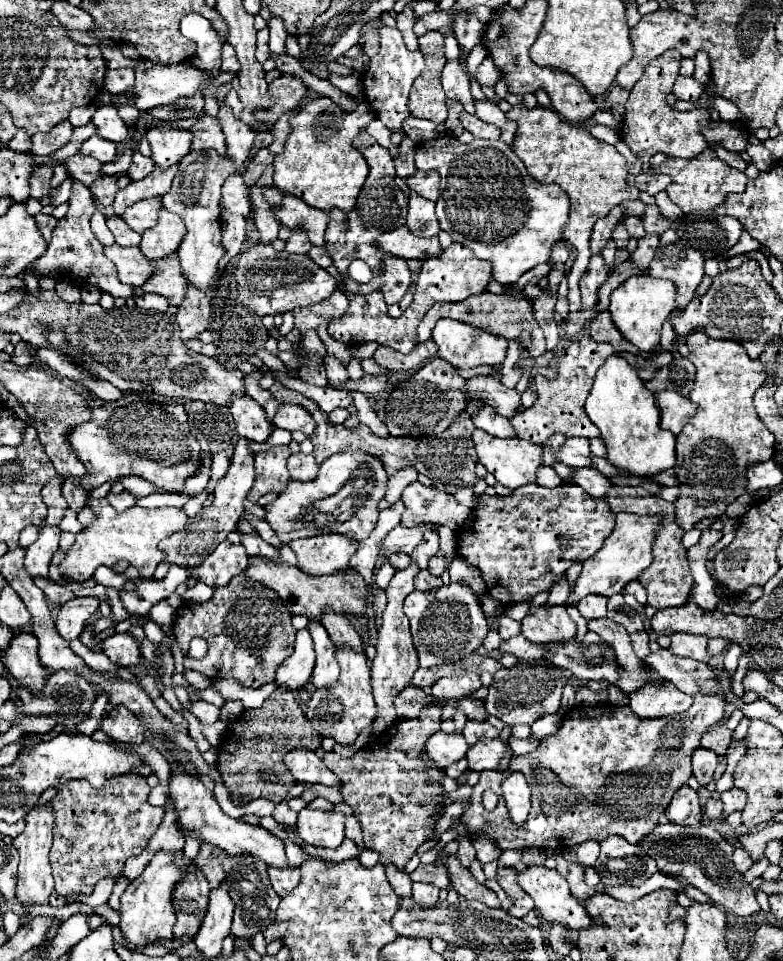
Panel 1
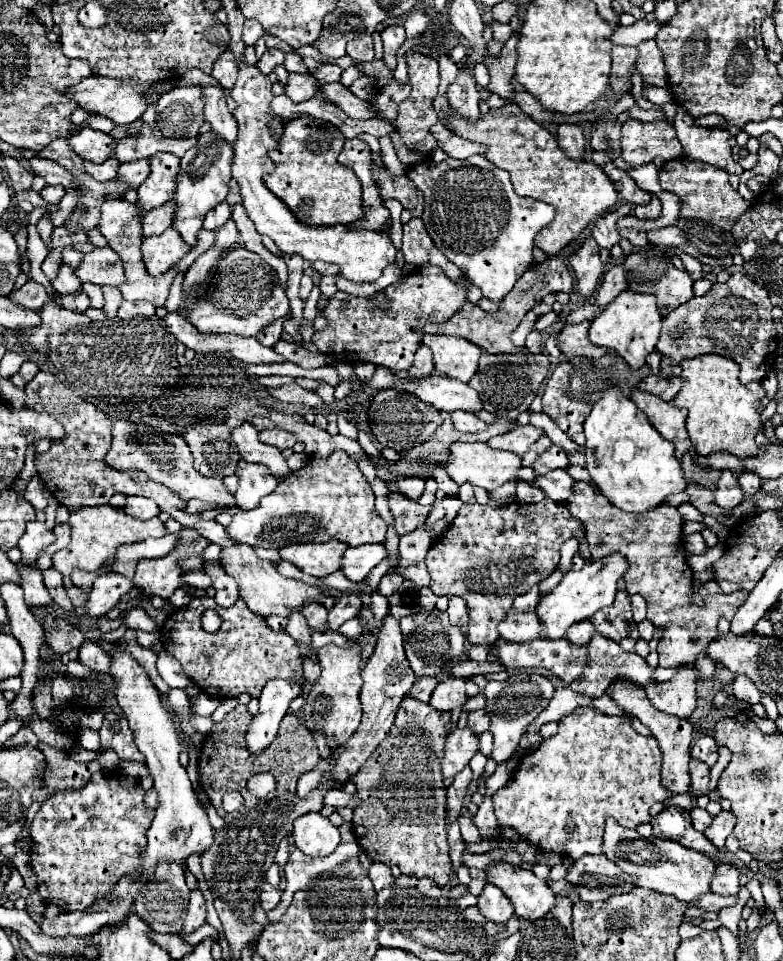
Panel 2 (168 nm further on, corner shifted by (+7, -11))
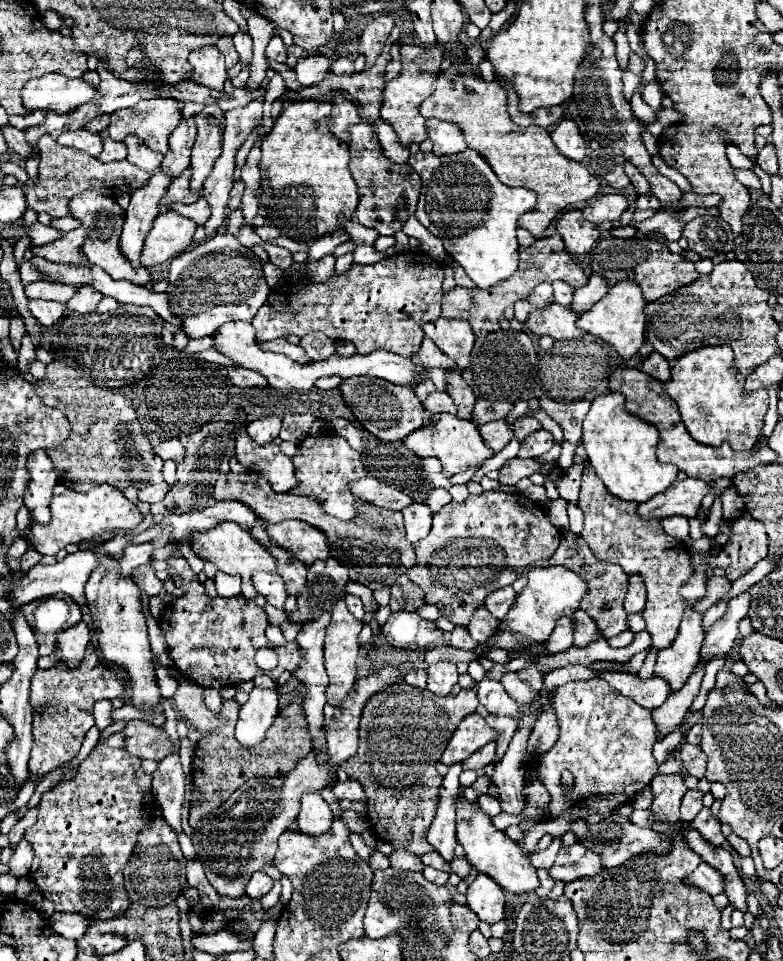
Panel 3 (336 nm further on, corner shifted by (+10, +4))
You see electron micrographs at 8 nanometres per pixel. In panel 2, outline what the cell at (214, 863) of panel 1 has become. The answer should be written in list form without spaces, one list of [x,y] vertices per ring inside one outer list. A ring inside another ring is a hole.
[[[194,889],[190,893],[190,905],[188,905],[188,917],[186,917],[186,929],[180,935],[186,935],[200,925],[206,923],[206,899],[200,889]]]

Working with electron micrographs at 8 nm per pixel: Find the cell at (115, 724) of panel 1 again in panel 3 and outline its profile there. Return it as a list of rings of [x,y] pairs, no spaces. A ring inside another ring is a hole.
[[[129,720],[125,726],[125,748],[129,754],[137,758],[149,758],[149,760],[163,760],[167,754],[175,750],[169,734],[143,722],[143,720]]]

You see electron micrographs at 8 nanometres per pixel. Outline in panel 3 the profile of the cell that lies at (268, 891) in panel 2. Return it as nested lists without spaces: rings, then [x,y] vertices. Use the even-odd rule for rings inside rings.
[[[255,872],[255,874],[251,876],[245,892],[247,892],[251,898],[261,898],[261,896],[265,896],[267,892],[271,892],[273,884],[275,884],[275,880],[273,880],[271,876],[267,876],[265,872]]]

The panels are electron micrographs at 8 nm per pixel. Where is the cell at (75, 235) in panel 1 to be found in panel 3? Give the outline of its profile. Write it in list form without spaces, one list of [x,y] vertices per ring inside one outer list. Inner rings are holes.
[[[85,284],[85,286],[77,288],[75,296],[67,302],[67,308],[77,314],[91,314],[91,312],[95,312],[101,298],[103,298],[101,292],[97,292],[93,286]]]

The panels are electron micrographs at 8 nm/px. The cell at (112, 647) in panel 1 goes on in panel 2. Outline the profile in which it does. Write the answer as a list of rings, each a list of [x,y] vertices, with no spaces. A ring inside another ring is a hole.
[[[86,641],[82,647],[80,647],[80,657],[78,657],[80,663],[88,665],[92,671],[102,671],[102,673],[108,673],[110,671],[110,663],[112,663],[112,657],[108,651],[104,651],[100,645],[96,645],[94,641]]]

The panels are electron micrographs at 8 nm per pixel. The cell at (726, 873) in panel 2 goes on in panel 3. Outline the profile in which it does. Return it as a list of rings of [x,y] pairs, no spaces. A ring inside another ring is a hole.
[[[703,862],[683,882],[707,892],[709,896],[717,896],[723,892],[723,876],[719,876],[719,872],[715,872],[715,868],[711,868],[709,864],[703,864]]]

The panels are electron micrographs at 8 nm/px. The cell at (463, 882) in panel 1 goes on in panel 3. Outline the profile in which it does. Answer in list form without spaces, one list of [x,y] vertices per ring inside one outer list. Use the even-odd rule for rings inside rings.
[[[405,682],[391,684],[383,692],[377,692],[375,696],[367,700],[367,706],[363,708],[361,722],[359,722],[357,754],[347,758],[347,762],[343,762],[341,768],[349,774],[349,778],[357,780],[363,786],[367,794],[367,818],[365,820],[379,840],[389,842],[393,848],[409,848],[417,856],[433,850],[431,844],[427,842],[427,828],[431,826],[431,820],[435,818],[437,804],[439,804],[441,776],[437,774],[435,764],[439,762],[459,722],[475,714],[477,706],[479,706],[477,686],[465,688],[457,696],[441,698],[441,696],[431,694],[429,690],[421,690]]]

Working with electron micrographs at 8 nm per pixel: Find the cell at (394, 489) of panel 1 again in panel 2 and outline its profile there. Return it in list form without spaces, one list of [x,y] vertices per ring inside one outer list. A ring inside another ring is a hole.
[[[398,477],[392,481],[400,493],[406,493],[412,499],[418,499],[422,489],[424,489],[424,481],[418,477]]]

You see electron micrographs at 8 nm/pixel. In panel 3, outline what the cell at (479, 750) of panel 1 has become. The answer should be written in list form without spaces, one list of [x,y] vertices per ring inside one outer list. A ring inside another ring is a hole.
[[[461,764],[449,766],[447,776],[441,784],[441,796],[439,796],[439,808],[437,816],[429,828],[427,840],[435,848],[435,852],[441,854],[445,862],[453,860],[453,850],[457,846],[455,840],[455,804],[459,798],[459,774],[463,772]]]

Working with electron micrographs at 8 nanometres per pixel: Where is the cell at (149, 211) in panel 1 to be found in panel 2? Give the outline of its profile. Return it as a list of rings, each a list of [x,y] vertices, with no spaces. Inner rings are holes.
[[[174,201],[164,203],[162,207],[150,209],[142,217],[142,235],[160,235],[170,227],[170,215],[174,213]]]

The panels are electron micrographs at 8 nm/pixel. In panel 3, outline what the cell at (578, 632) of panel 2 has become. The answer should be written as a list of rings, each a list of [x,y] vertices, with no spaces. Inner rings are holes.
[[[563,618],[559,620],[559,624],[555,626],[555,632],[549,636],[547,644],[543,646],[541,656],[549,656],[549,654],[559,654],[565,652],[573,646],[573,634],[571,634],[571,620]]]

